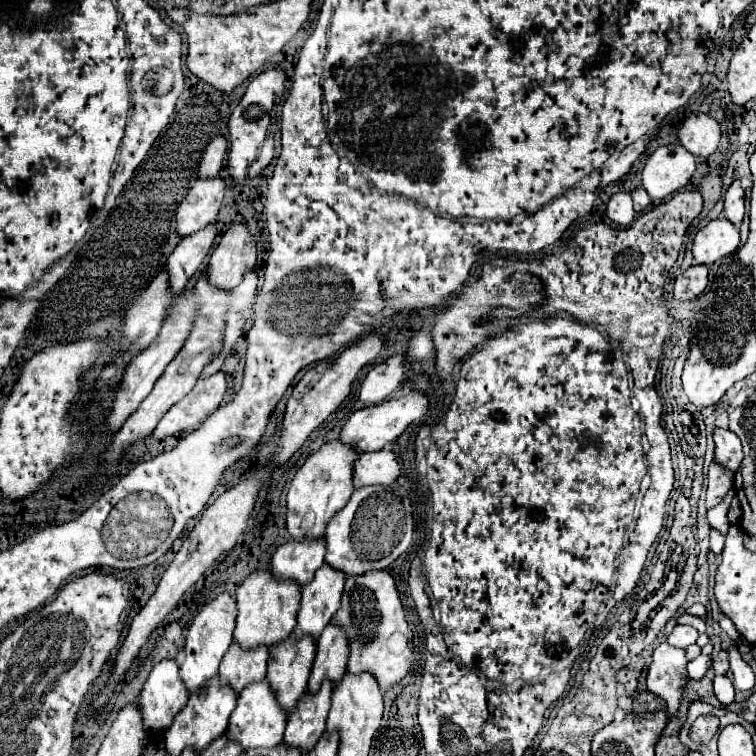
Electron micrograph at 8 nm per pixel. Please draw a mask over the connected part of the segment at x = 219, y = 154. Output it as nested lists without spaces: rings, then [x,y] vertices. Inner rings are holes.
[[[215,138],[205,154],[203,154],[203,160],[199,164],[199,178],[203,180],[213,180],[213,176],[219,176],[219,170],[223,168],[223,160],[227,156],[227,140],[225,138]]]

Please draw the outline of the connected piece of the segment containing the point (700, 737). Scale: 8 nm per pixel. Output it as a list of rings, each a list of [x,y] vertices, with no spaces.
[[[697,718],[693,722],[691,730],[689,730],[689,738],[693,742],[705,744],[705,742],[709,742],[715,736],[717,728],[719,728],[719,720],[715,720],[715,718]]]

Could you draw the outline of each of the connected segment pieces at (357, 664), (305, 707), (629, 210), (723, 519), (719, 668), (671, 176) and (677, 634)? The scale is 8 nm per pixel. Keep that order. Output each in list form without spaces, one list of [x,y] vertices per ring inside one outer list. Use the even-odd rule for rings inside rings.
[[[377,570],[365,576],[349,576],[345,580],[345,590],[341,596],[341,608],[331,618],[331,624],[341,628],[349,640],[349,674],[369,672],[379,682],[381,692],[391,690],[401,684],[411,672],[413,664],[413,644],[411,628],[405,620],[405,610],[397,594],[395,580],[389,572]]]
[[[325,680],[321,690],[317,694],[309,694],[297,704],[295,712],[287,718],[287,730],[285,730],[285,746],[299,748],[301,754],[307,754],[313,750],[321,734],[325,732],[325,720],[331,706],[331,692],[333,688]]]
[[[627,192],[613,194],[609,204],[607,204],[607,216],[619,226],[629,226],[633,222],[633,218],[635,218],[631,196]]]
[[[731,488],[727,492],[727,496],[723,498],[721,504],[717,504],[715,508],[707,510],[707,518],[709,518],[709,524],[713,528],[717,528],[721,534],[727,534],[727,528],[729,528],[729,518],[727,518],[727,512],[729,512],[729,506],[731,506],[731,500],[735,496],[735,490]]]
[[[720,651],[713,660],[712,665],[715,675],[725,675],[729,670],[728,654],[726,651]]]
[[[681,144],[657,148],[645,162],[643,188],[653,200],[663,200],[685,188],[695,172],[695,156],[685,152]]]
[[[675,626],[673,632],[667,636],[667,644],[671,646],[677,646],[677,648],[687,648],[691,644],[695,644],[699,638],[699,632],[691,626]]]

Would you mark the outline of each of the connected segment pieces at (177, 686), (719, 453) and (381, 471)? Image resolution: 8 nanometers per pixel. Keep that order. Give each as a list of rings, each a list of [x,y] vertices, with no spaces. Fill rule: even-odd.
[[[163,660],[159,662],[139,698],[137,698],[137,708],[141,710],[143,716],[143,728],[149,732],[149,736],[163,732],[171,726],[173,718],[181,708],[185,708],[189,700],[189,692],[179,678],[179,666],[173,660]]]
[[[717,429],[713,435],[715,443],[714,460],[736,473],[744,457],[740,439],[730,430]]]
[[[389,450],[361,454],[353,464],[353,486],[391,486],[399,476],[399,464]]]

